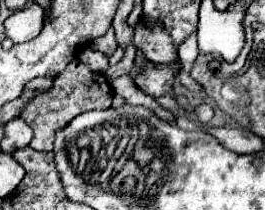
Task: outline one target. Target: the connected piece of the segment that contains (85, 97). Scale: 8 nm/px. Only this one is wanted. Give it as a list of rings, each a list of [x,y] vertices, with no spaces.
[[[73,58],[67,64],[67,68],[59,76],[55,76],[55,86],[49,92],[39,94],[35,100],[31,100],[21,114],[35,132],[31,140],[33,150],[39,150],[39,152],[53,150],[57,130],[65,128],[77,114],[83,114],[89,110],[107,110],[111,106],[111,98],[113,98],[113,90],[109,80],[99,72],[91,72],[85,64]]]

